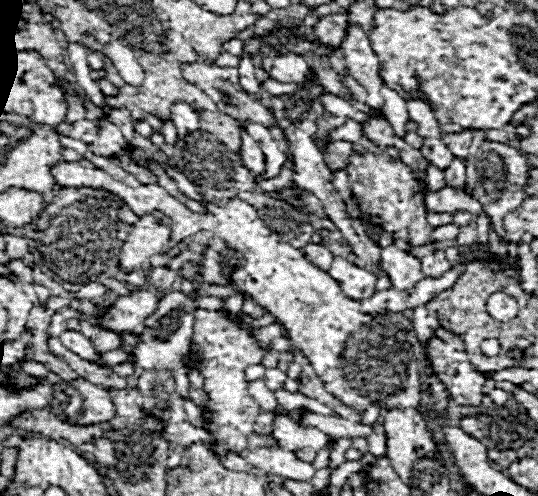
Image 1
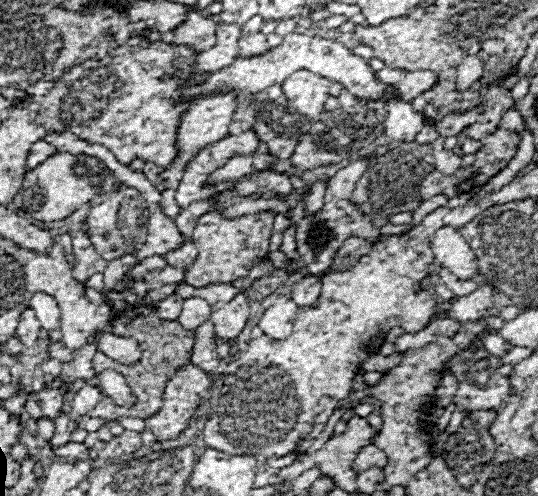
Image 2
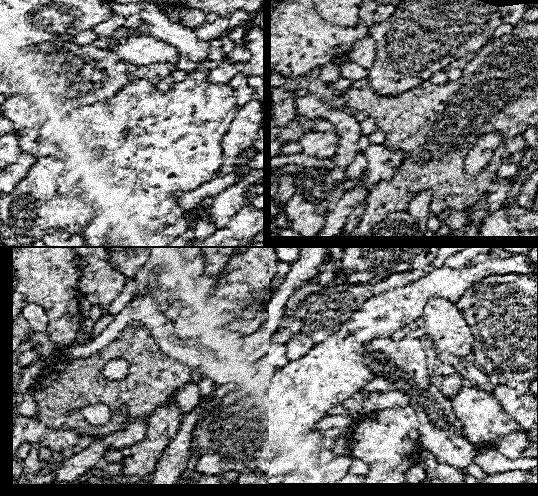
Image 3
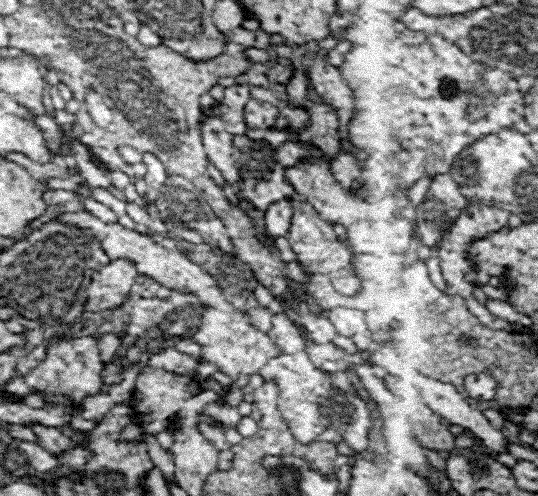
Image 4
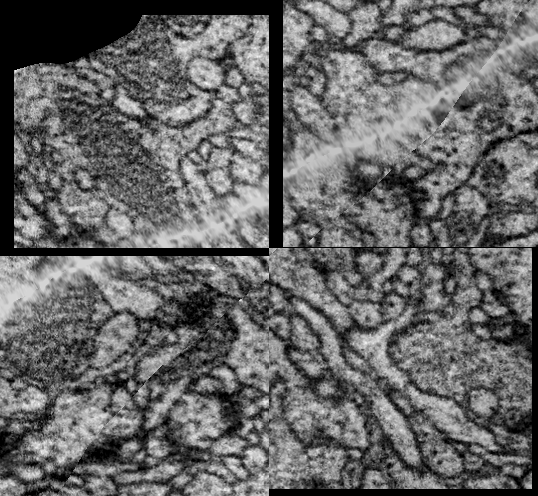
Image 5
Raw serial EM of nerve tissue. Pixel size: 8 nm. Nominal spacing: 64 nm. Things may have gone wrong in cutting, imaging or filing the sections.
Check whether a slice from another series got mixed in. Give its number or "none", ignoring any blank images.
none

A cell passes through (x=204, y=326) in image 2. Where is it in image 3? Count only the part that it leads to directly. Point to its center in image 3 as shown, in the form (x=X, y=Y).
(x=185, y=399)

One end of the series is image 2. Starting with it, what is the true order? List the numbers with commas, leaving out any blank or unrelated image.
2, 1, 3, 4, 5

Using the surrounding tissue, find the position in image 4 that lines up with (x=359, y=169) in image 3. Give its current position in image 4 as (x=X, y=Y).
(x=219, y=133)

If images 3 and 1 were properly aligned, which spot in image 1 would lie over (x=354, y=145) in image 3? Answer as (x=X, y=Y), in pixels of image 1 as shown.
(x=254, y=69)

